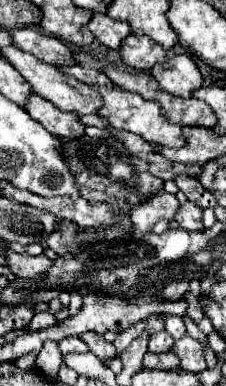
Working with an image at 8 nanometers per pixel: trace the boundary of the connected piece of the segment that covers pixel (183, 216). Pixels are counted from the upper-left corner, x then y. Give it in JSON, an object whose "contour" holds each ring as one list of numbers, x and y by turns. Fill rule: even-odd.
{"contour":[[187,201,187,203,181,205,179,213,175,215,175,221,185,231,205,231,205,227,201,223,201,215,203,215,203,211,195,203]]}

